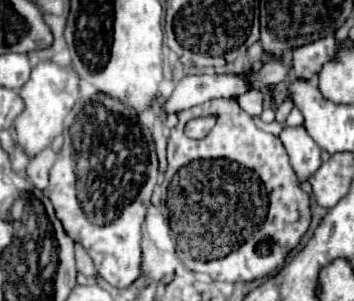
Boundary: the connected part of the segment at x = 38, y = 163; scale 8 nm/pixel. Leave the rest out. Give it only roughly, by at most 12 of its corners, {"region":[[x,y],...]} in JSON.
{"region":[[41,150],[29,160],[27,176],[39,190],[49,184],[57,154]]}

